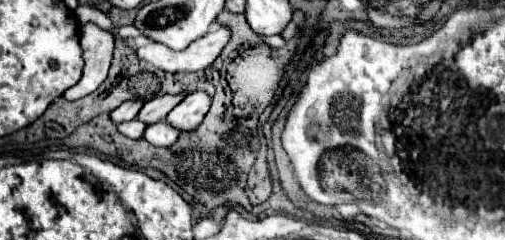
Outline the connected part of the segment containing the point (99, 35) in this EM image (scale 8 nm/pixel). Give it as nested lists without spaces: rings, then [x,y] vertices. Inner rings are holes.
[[[85,24],[81,28],[79,44],[83,50],[85,68],[83,68],[81,80],[75,86],[71,86],[69,90],[65,90],[65,94],[63,94],[65,100],[85,98],[87,94],[95,92],[103,84],[103,80],[107,78],[107,72],[109,72],[115,38],[113,38],[113,34],[109,34],[107,30],[101,30],[95,24]]]

